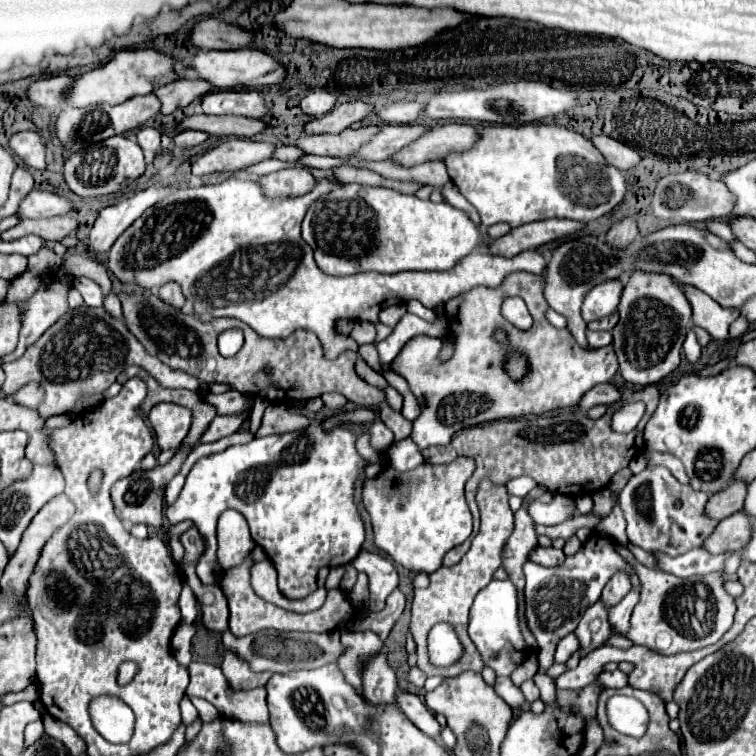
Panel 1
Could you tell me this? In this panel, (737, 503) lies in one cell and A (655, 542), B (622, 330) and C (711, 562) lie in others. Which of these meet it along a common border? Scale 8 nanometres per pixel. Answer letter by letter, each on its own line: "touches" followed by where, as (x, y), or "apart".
A: touches (708, 513)
B: apart
C: apart

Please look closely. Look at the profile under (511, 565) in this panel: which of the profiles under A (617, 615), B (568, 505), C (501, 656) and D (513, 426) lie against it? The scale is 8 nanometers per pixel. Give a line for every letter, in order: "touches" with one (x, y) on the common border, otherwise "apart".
A: apart
B: touches (530, 504)
C: touches (513, 583)
D: touches (542, 485)

